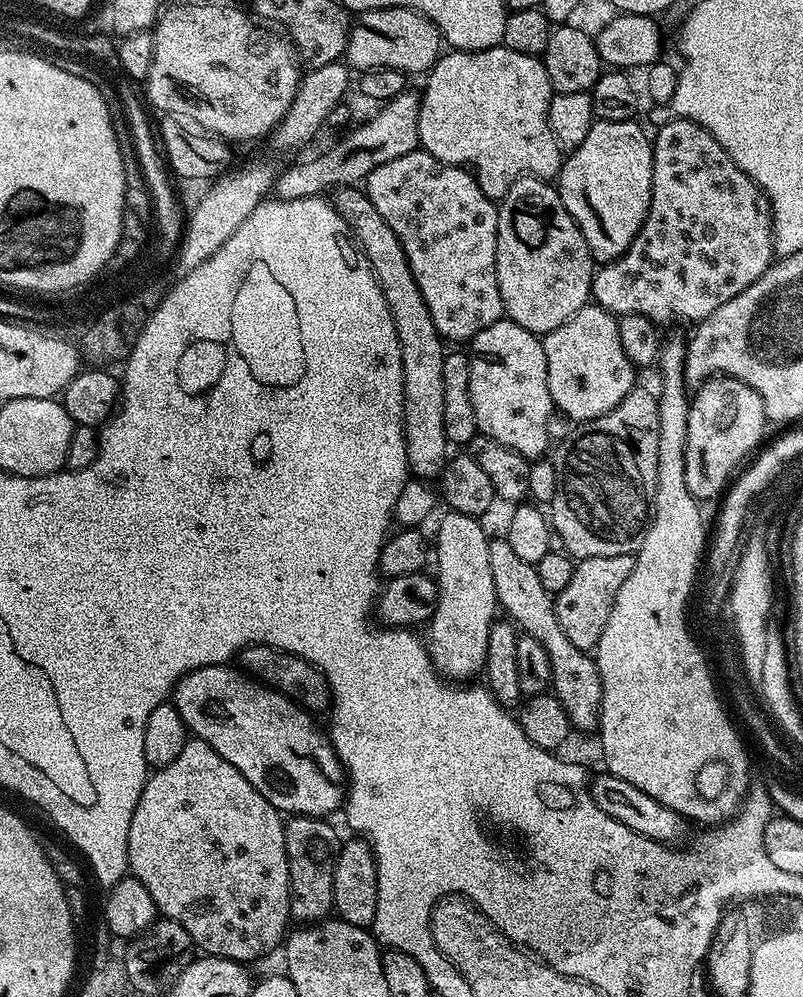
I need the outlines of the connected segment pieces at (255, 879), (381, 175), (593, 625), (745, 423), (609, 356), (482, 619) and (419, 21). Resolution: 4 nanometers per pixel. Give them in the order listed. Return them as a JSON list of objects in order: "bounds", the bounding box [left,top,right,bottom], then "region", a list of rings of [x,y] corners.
[{"bounds":[128,739,289,962],"region":[[[189,739],[182,754],[178,754],[178,758],[174,758],[174,762],[170,762],[170,766],[157,768],[149,775],[142,794],[138,798],[134,818],[130,818],[128,867],[131,875],[140,880],[142,886],[146,886],[146,890],[150,890],[150,898],[154,898],[157,909],[167,919],[181,924],[186,930],[186,934],[190,934],[193,945],[197,949],[200,948],[201,953],[209,956],[221,956],[227,960],[249,962],[248,960],[256,960],[259,956],[266,955],[276,943],[277,947],[289,931],[288,859],[284,841],[284,820],[281,813],[277,812],[270,801],[262,798],[262,794],[257,788],[250,786],[250,782],[246,782],[243,774],[234,766],[230,766],[230,762],[226,762],[226,758],[222,758],[222,754],[218,754],[210,745],[201,740]]]},{"bounds":[366,150,505,342],"region":[[[417,150],[373,170],[366,191],[378,214],[398,234],[441,338],[468,342],[502,319],[505,310],[496,277],[497,205],[482,194],[467,167],[447,164]]]},{"bounds":[555,554,635,653],"region":[[[614,554],[602,558],[586,558],[577,563],[574,578],[566,585],[566,590],[555,593],[556,617],[570,642],[591,653],[596,643],[602,638],[602,630],[606,630],[606,622],[610,618],[610,610],[618,598],[618,590],[622,590],[622,582],[630,578],[634,570],[635,555]]]},{"bounds":[684,378,764,501],"region":[[[713,378],[699,385],[688,406],[688,433],[684,451],[686,486],[696,501],[712,500],[725,491],[726,485],[733,479],[732,471],[752,451],[751,456],[757,451],[756,443],[764,436],[764,424],[764,403],[749,384],[731,378]]]},{"bounds":[543,302,637,422],"region":[[[589,302],[558,330],[543,333],[550,398],[555,411],[565,412],[572,422],[593,420],[614,410],[637,383],[637,369],[622,350],[619,326],[613,313]]]},{"bounds":[426,511,498,682],"region":[[[445,511],[440,525],[436,528],[436,540],[434,536],[434,568],[440,571],[438,583],[438,606],[434,610],[432,619],[427,625],[428,636],[426,647],[432,656],[432,665],[436,667],[441,677],[452,682],[468,682],[475,672],[483,673],[486,662],[487,639],[490,636],[493,621],[498,616],[496,603],[496,591],[494,590],[494,573],[490,570],[490,539],[489,533],[484,533],[484,528],[475,516],[467,516],[461,512]]]},{"bounds":[346,8,442,74],"region":[[[376,8],[372,12],[359,13],[357,20],[360,21],[357,24],[355,21],[348,33],[346,60],[360,72],[372,68],[396,68],[405,74],[427,74],[442,55],[440,31],[422,12],[412,8]]]}]

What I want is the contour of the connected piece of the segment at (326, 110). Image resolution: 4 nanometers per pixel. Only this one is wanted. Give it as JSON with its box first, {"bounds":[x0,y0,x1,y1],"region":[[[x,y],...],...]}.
{"bounds":[270,62,354,156],"region":[[[344,62],[318,66],[303,73],[300,87],[294,94],[294,102],[290,102],[290,110],[282,118],[278,127],[273,128],[270,133],[272,140],[272,152],[276,156],[288,156],[299,148],[310,143],[320,132],[320,127],[328,124],[330,110],[341,107],[344,95],[348,92],[348,83],[353,83],[354,76],[349,65]]]}

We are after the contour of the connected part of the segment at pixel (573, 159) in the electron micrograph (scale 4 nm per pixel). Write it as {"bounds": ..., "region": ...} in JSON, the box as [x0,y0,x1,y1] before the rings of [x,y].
{"bounds":[558,120,652,262],"region":[[[597,120],[592,125],[586,142],[567,153],[558,177],[558,191],[566,210],[582,230],[592,259],[596,262],[617,260],[634,242],[638,230],[648,213],[652,197],[652,140],[639,128],[636,120],[606,122]]]}

